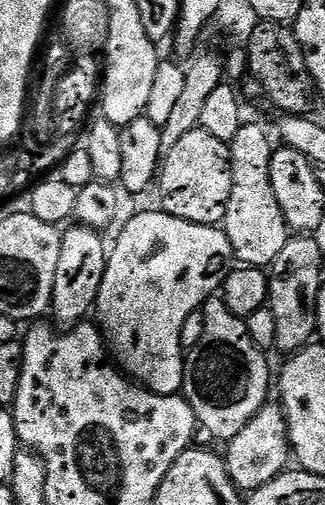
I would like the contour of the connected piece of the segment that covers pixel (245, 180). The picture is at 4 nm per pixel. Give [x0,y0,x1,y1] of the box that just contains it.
[222,122,290,269]

